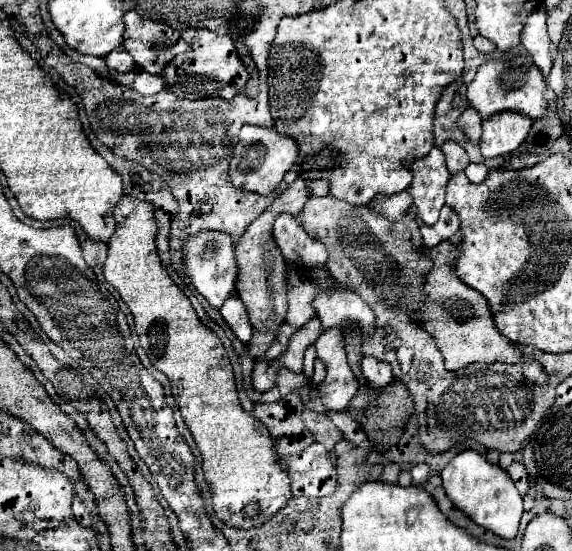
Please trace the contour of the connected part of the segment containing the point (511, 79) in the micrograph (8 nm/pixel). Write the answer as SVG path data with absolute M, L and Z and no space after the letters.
M518 56L506 62L488 60L482 64L476 72L476 78L470 82L466 98L468 106L474 108L482 120L500 114L500 112L520 112L524 116L530 116L532 120L538 120L546 114L546 100L544 100L544 86L546 80L542 72L534 66L534 62L526 56Z

